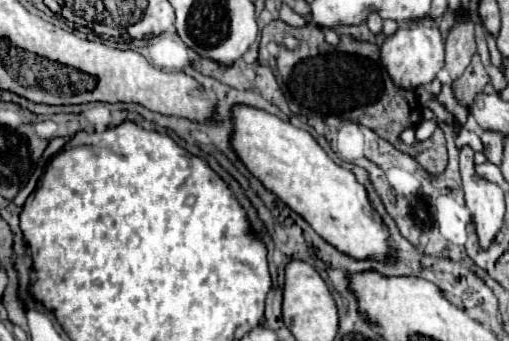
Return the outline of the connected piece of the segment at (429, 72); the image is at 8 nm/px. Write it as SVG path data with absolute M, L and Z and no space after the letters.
M425 17L421 21L411 21L409 25L399 27L395 35L385 39L381 47L381 63L385 63L385 69L389 71L389 77L393 79L393 83L397 83L397 87L417 89L435 79L435 75L443 67L443 53L445 43L439 33L437 21Z

